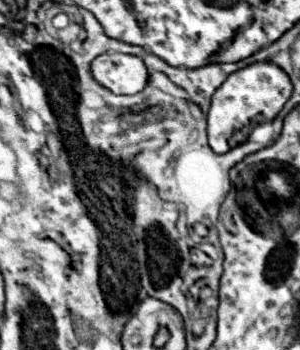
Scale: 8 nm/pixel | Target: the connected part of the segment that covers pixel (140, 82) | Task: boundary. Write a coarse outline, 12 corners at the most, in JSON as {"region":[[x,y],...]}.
{"region":[[103,53],[93,77],[115,95],[147,85],[145,63],[135,55]]}

